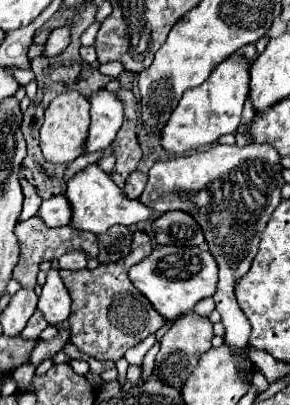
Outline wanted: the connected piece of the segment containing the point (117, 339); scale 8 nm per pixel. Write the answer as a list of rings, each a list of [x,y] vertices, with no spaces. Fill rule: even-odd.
[[[135,232],[131,242],[131,252],[117,262],[99,264],[95,270],[59,270],[63,284],[67,286],[73,306],[67,318],[71,342],[79,348],[81,354],[87,354],[97,360],[119,360],[125,352],[145,340],[149,334],[155,334],[165,318],[155,312],[151,302],[131,284],[127,272],[133,264],[139,264],[145,256],[153,252],[151,240],[145,232]]]

